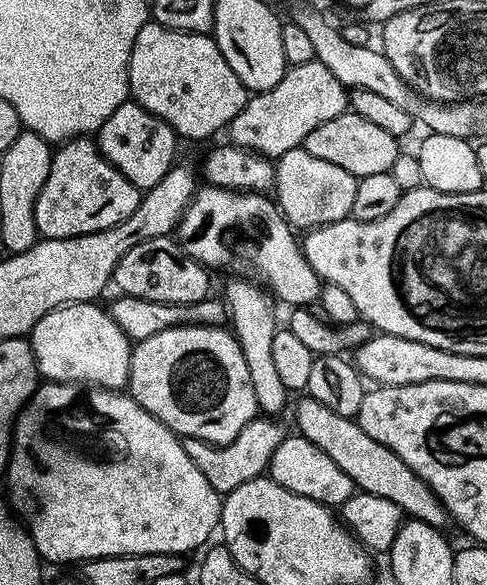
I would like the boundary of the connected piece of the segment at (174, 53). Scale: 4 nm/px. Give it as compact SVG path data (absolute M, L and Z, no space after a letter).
M152 20L139 28L139 36L135 36L135 44L131 48L129 92L132 101L147 108L147 112L159 116L159 120L167 123L182 139L209 138L216 130L224 131L229 122L239 116L251 97L239 76L231 72L231 64L223 60L223 52L219 52L217 41L212 36L179 32Z

